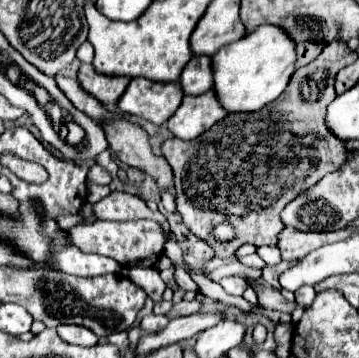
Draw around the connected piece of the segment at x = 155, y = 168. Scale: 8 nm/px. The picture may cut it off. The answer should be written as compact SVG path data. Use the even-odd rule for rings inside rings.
M120 120L120 124L108 124L104 128L106 140L110 144L110 150L116 154L116 158L132 168L142 170L150 178L154 178L156 186L160 190L172 190L172 168L166 162L164 156L156 156L150 148L148 134L132 122Z

